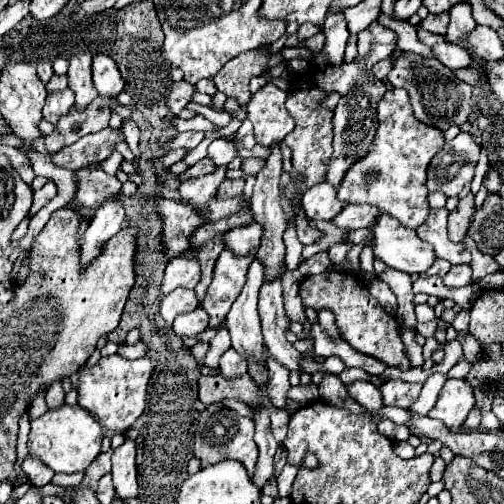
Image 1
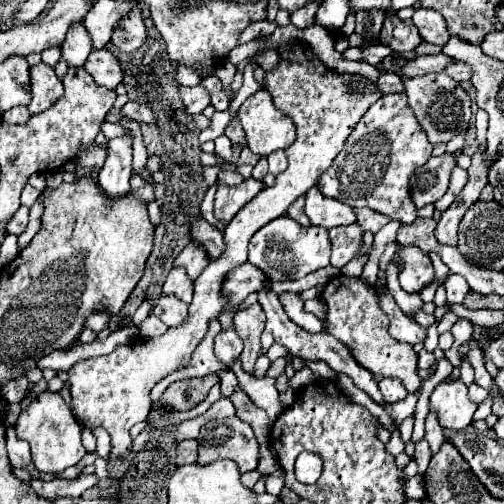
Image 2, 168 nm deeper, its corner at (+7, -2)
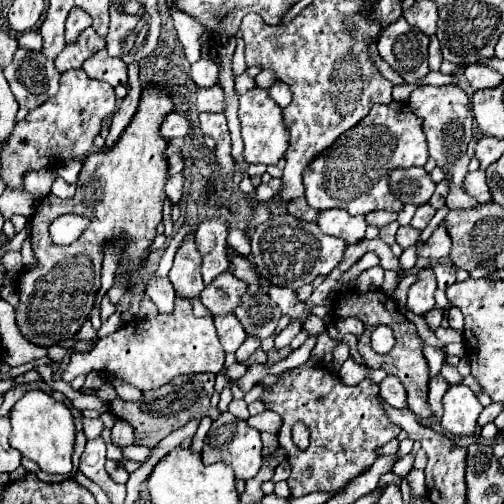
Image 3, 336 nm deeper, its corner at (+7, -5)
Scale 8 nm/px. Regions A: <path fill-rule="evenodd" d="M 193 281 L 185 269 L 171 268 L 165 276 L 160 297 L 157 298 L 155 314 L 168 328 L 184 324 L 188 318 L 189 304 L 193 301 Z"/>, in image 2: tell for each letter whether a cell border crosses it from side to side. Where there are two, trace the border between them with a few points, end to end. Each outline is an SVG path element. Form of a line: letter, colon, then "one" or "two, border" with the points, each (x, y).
A: two, border (161, 294), (171, 293), (179, 300), (188, 304)

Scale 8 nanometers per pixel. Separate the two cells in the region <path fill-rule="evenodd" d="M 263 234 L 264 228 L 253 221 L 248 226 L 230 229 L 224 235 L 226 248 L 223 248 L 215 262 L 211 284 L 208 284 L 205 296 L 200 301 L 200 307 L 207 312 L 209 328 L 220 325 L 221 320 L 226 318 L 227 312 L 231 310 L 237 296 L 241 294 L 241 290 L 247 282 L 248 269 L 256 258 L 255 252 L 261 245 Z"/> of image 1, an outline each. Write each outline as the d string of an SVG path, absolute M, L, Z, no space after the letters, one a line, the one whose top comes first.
M253 221L248 226L228 230L224 235L224 242L226 248L230 248L236 255L248 255L252 251L258 251L263 234L264 228Z
M223 248L219 254L211 284L208 284L205 296L200 301L200 307L207 312L209 328L219 326L221 320L226 318L247 282L247 272L255 258L254 251L248 255L236 255L230 248Z

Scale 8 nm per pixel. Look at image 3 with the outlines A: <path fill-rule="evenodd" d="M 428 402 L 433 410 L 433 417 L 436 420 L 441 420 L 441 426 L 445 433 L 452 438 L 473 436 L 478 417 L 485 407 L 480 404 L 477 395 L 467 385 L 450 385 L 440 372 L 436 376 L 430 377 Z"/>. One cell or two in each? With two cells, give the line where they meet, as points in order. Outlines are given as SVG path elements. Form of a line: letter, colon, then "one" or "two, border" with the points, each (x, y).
A: two, border (450, 385), (441, 398), (441, 419)

